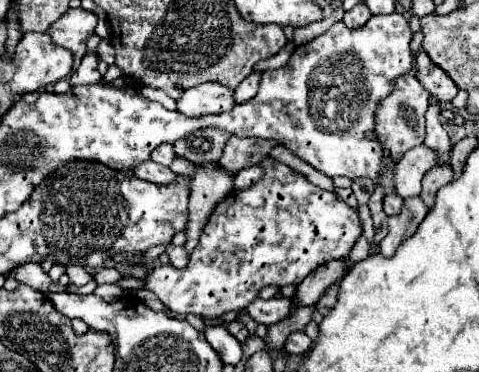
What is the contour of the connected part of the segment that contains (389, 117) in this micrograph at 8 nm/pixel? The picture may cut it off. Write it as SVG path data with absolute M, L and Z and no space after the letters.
M409 73L397 79L395 91L381 103L381 111L377 111L377 137L391 151L391 161L397 163L405 151L413 149L415 145L423 145L425 141L425 109L429 105L429 93L419 83L419 79Z

